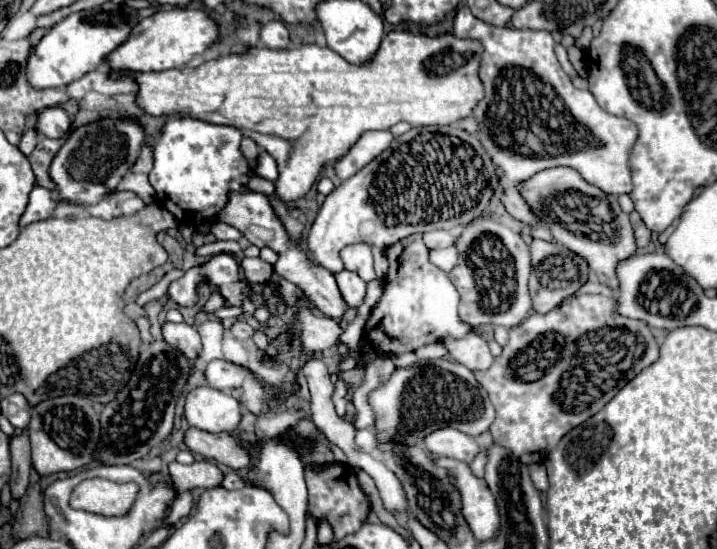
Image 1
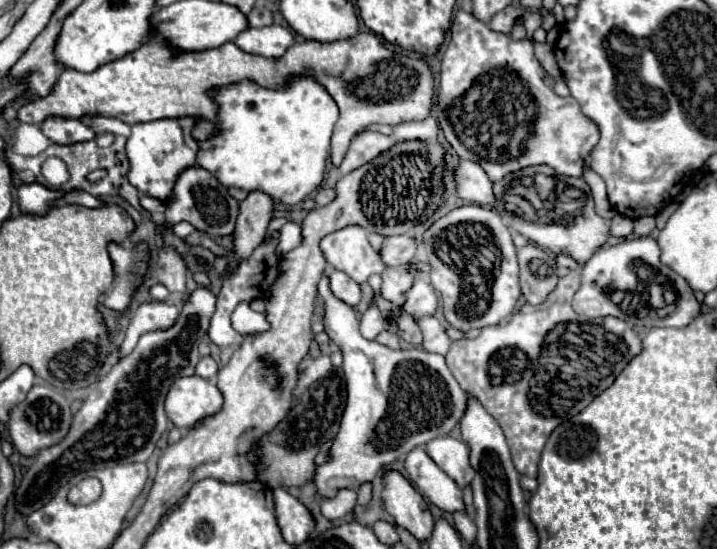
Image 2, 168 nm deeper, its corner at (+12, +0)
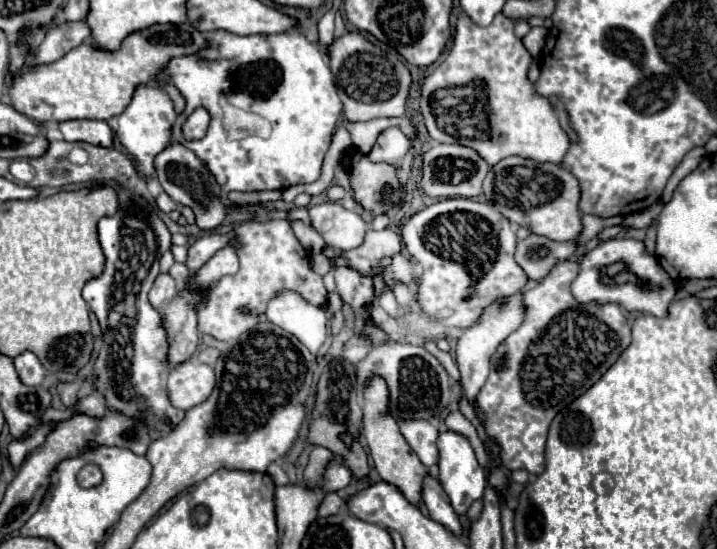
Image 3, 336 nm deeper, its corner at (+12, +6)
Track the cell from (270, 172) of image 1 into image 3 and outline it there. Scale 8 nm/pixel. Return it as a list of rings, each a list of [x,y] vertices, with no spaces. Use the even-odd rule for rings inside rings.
[[[214,30],[208,38],[208,46],[196,54],[172,58],[162,68],[162,76],[170,80],[186,100],[184,112],[178,114],[172,124],[172,140],[190,148],[206,164],[224,192],[284,190],[294,184],[314,182],[320,176],[322,158],[336,130],[342,102],[320,48],[308,42],[300,32],[236,36],[226,30]],[[198,106],[208,110],[210,126],[202,140],[188,142],[180,126]],[[228,106],[268,120],[270,134],[262,144],[238,144],[238,136],[230,136],[230,130],[224,126],[224,110]]]

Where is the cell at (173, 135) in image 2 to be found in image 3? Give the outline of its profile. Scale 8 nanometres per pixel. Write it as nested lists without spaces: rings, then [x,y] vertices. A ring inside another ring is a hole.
[[[136,86],[130,104],[126,110],[118,116],[118,138],[128,150],[128,154],[134,156],[134,164],[138,172],[144,178],[150,178],[154,174],[154,156],[164,150],[170,144],[170,134],[172,134],[172,124],[176,120],[174,104],[168,98],[168,94],[156,86]]]

